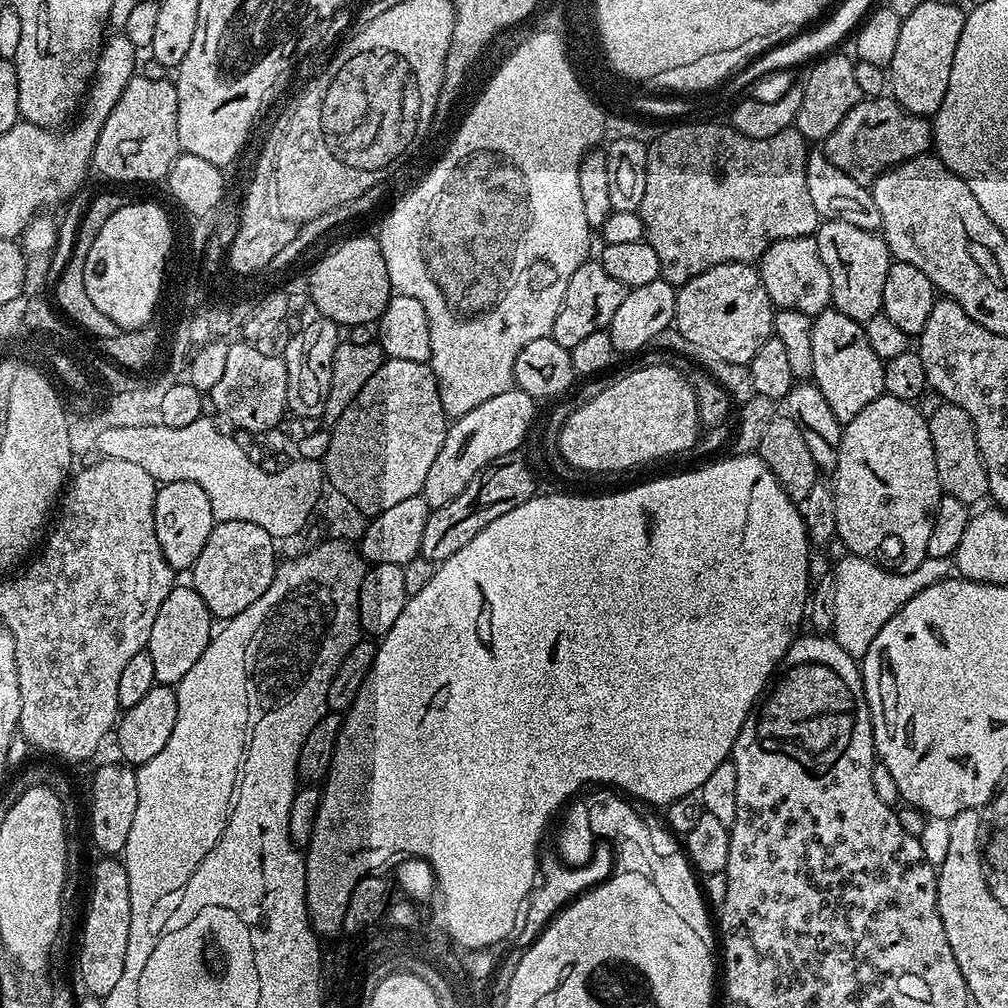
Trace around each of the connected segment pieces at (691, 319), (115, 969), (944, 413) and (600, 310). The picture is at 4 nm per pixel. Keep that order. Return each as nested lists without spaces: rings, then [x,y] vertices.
[[[719,264],[702,274],[698,274],[690,282],[679,285],[676,293],[676,318],[674,327],[701,346],[710,346],[722,358],[729,362],[751,365],[754,354],[762,346],[762,342],[774,336],[774,305],[766,294],[766,286],[762,286],[760,273],[752,264]]]
[[[100,858],[92,868],[92,893],[88,896],[88,913],[80,932],[80,980],[89,997],[107,998],[126,966],[126,942],[130,942],[130,882],[123,863],[116,858]]]
[[[946,402],[927,421],[930,442],[934,442],[934,462],[938,462],[938,482],[943,495],[953,496],[958,498],[958,502],[975,506],[980,499],[988,496],[988,475],[984,459],[980,457],[976,427],[970,414]]]
[[[585,259],[584,263],[576,266],[574,274],[570,274],[566,282],[566,294],[562,294],[562,306],[558,310],[558,318],[554,318],[552,340],[558,342],[558,346],[571,350],[589,334],[605,331],[628,291],[618,278],[610,278],[610,274],[606,274],[595,259]]]

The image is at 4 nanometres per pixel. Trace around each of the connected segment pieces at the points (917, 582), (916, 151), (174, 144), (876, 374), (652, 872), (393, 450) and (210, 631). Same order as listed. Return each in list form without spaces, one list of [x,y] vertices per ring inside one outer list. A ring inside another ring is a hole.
[[[844,554],[840,561],[835,561],[836,578],[836,622],[834,639],[846,654],[862,658],[866,650],[870,650],[870,642],[878,638],[878,630],[898,614],[898,610],[910,598],[914,598],[922,590],[926,590],[939,580],[947,580],[953,575],[954,564],[949,558],[929,556],[918,566],[918,570],[909,572],[887,572],[861,556]]]
[[[864,98],[858,106],[854,106],[854,110],[850,110],[850,114],[846,114],[846,118],[842,118],[842,122],[838,122],[838,130],[823,141],[822,151],[831,164],[842,170],[842,174],[850,174],[854,182],[868,186],[888,169],[925,155],[933,144],[934,128],[925,117],[907,112],[894,98]]]
[[[142,74],[133,76],[126,90],[122,90],[118,106],[114,106],[114,110],[110,110],[110,118],[106,118],[100,143],[96,145],[95,171],[100,171],[108,180],[125,180],[128,184],[136,184],[139,180],[163,181],[181,152],[178,138],[178,90],[175,83],[171,79],[154,81]]]
[[[829,307],[820,313],[812,322],[811,344],[814,346],[814,370],[812,380],[822,390],[822,398],[826,398],[826,406],[834,410],[834,418],[847,422],[859,414],[863,408],[870,406],[874,398],[885,395],[884,391],[884,361],[870,350],[870,342],[864,336],[864,325],[854,322],[854,318],[846,318],[846,314]]]
[[[596,794],[596,812],[592,812],[592,816],[596,816],[596,824],[586,824],[587,831],[592,836],[612,840],[619,867],[626,872],[642,874],[642,878],[650,878],[650,882],[654,882],[654,887],[658,889],[658,894],[662,894],[666,906],[671,906],[674,914],[678,914],[678,918],[682,918],[682,922],[686,922],[686,926],[690,926],[690,930],[694,930],[694,934],[698,934],[702,942],[711,945],[714,940],[714,920],[713,917],[712,920],[708,917],[710,908],[706,903],[701,881],[689,864],[683,847],[667,831],[664,833],[651,828],[636,813],[637,809],[631,803],[626,808],[620,808],[623,799],[624,796],[619,795],[616,800],[600,800],[600,796]]]
[[[385,359],[331,427],[330,446],[322,461],[325,479],[365,515],[380,515],[423,491],[431,463],[445,440],[447,425],[448,417],[441,404],[431,365],[426,362]]]
[[[173,586],[170,594],[158,606],[158,618],[154,618],[154,626],[150,626],[150,638],[146,651],[154,662],[154,678],[157,684],[175,686],[202,658],[202,650],[212,641],[214,635],[214,617],[212,611],[202,602],[195,588],[191,586]]]

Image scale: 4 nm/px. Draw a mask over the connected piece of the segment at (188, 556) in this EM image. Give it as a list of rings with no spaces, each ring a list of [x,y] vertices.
[[[190,481],[159,485],[154,502],[154,534],[158,534],[158,546],[174,570],[191,570],[194,562],[198,562],[198,554],[206,547],[206,538],[210,538],[215,523],[210,500],[200,485]]]

